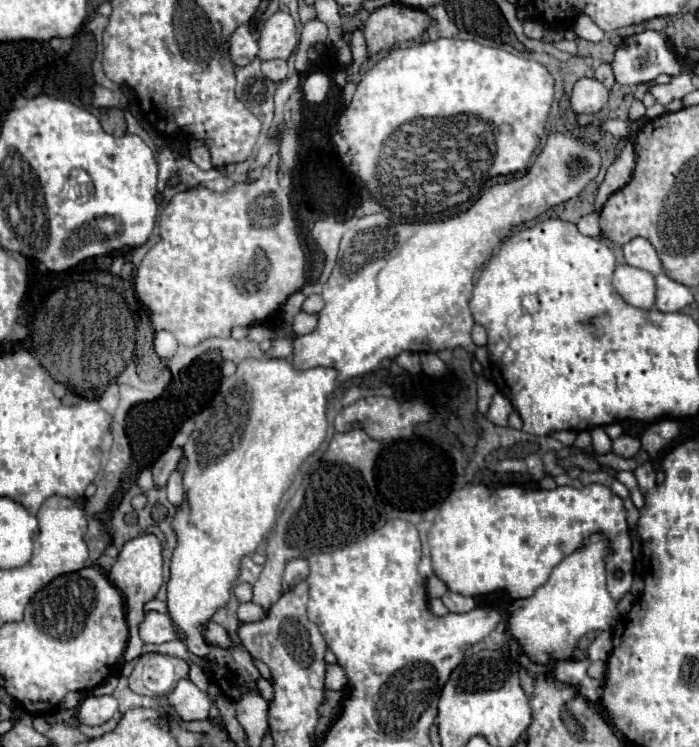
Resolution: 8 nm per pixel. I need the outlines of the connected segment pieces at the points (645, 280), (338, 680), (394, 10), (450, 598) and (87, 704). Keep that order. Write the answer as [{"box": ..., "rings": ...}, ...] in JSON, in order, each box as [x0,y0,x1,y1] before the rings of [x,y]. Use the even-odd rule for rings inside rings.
[{"box":[613,264,655,308],"rings":[[[619,264],[613,274],[613,286],[625,302],[637,308],[655,306],[655,276],[651,272]]]},{"box":[325,664,347,692],"rings":[[[327,664],[327,670],[325,670],[325,686],[329,690],[335,690],[335,692],[341,692],[343,688],[347,688],[345,672],[337,664]]]},{"box":[365,4,429,56],"rings":[[[391,4],[375,10],[365,24],[365,40],[369,56],[387,50],[395,44],[415,40],[429,26],[425,10],[405,4]]]},{"box":[443,590,477,612],"rings":[[[449,590],[443,594],[443,604],[449,608],[449,612],[469,612],[477,606],[475,598],[461,596],[461,594],[455,594],[455,592],[449,592]]]},{"box":[77,696,117,726],"rings":[[[87,696],[81,700],[77,710],[77,720],[87,726],[99,726],[113,718],[117,712],[117,700],[113,696]]]}]

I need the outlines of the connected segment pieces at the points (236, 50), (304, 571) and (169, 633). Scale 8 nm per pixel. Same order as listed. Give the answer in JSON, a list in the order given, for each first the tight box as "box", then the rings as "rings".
[{"box":[229,26,259,68],"rings":[[[239,26],[233,36],[229,36],[229,56],[237,68],[247,66],[257,56],[257,50],[259,46],[249,26]]]},{"box":[283,558,309,590],"rings":[[[295,558],[291,562],[287,562],[285,566],[285,574],[283,574],[283,590],[293,588],[297,582],[305,580],[309,574],[309,566],[303,558]]]},{"box":[139,612,179,644],"rings":[[[145,612],[145,618],[139,624],[139,636],[145,644],[163,644],[179,638],[171,618],[163,612]]]}]

